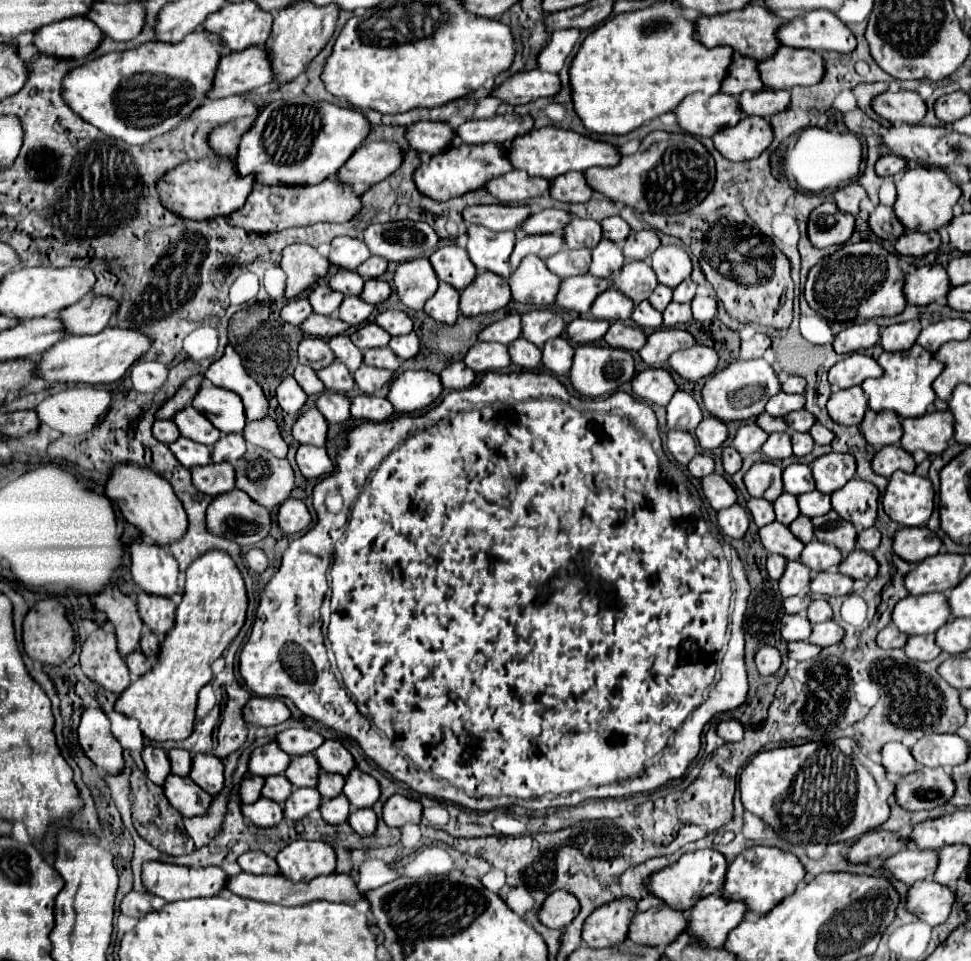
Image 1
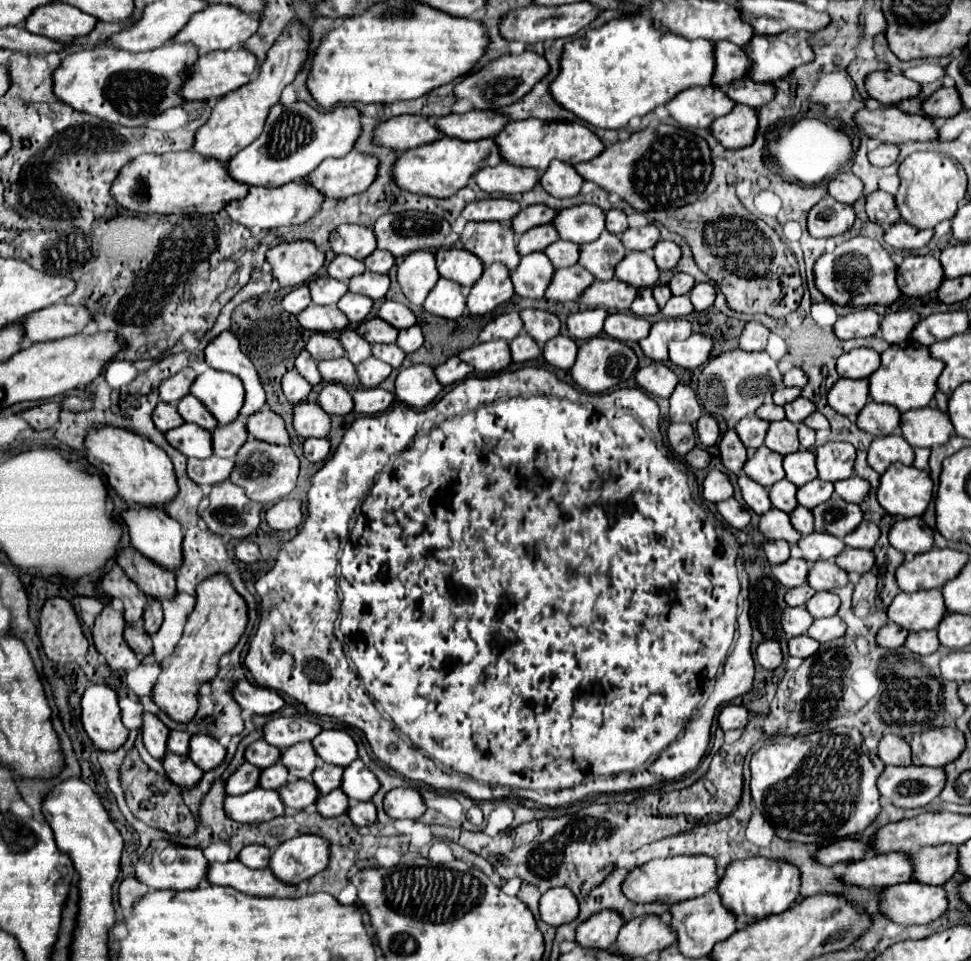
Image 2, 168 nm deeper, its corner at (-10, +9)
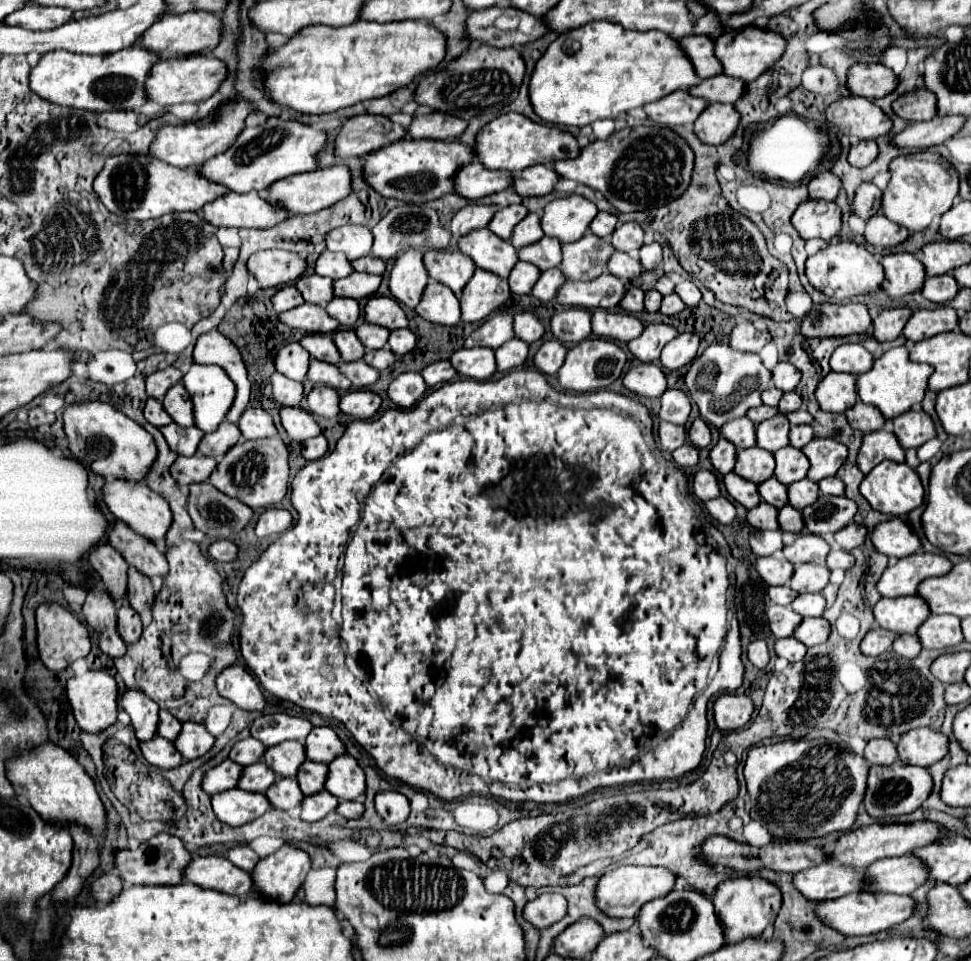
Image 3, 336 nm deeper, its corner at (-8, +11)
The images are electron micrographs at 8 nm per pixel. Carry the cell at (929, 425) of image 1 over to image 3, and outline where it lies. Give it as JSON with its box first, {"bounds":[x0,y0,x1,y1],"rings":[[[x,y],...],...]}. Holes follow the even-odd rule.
{"bounds":[894,411,936,449],"rings":[[[906,411],[894,419],[894,433],[904,449],[920,447],[936,437],[934,423],[924,411]]]}

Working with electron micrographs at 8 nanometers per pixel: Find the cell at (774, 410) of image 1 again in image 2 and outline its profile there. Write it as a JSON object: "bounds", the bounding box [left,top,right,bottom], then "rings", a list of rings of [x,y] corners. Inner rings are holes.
{"bounds":[774,387,802,405],"rings":[[[780,387],[774,391],[774,403],[776,405],[786,405],[786,403],[792,403],[792,399],[800,397],[802,389],[800,387]]]}

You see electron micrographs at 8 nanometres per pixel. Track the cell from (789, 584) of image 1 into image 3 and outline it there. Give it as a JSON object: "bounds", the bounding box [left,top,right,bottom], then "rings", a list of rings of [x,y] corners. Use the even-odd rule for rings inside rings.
{"bounds":[756,555,794,585],"rings":[[[770,555],[756,559],[756,571],[768,585],[788,585],[794,567],[782,555]]]}

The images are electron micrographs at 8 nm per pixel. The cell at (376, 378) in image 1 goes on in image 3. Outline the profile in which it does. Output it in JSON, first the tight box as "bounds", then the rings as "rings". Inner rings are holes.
{"bounds":[338,359,378,389],"rings":[[[362,359],[360,361],[352,361],[352,363],[340,363],[338,369],[340,369],[342,375],[346,375],[350,379],[352,389],[368,387],[368,385],[376,383],[376,379],[378,379],[378,371],[372,369],[370,365],[366,365]]]}

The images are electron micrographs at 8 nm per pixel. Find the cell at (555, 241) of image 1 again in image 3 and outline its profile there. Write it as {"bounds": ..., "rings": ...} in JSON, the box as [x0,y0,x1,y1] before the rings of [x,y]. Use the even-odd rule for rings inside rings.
{"bounds":[510,213,544,249],"rings":[[[528,213],[512,231],[512,237],[510,237],[510,243],[520,249],[524,245],[530,245],[538,239],[542,239],[544,233],[540,229],[540,217],[536,213]]]}

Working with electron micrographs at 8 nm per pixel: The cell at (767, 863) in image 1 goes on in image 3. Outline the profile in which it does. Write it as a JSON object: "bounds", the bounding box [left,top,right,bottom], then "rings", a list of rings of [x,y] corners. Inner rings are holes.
{"bounds":[714,877,782,945],"rings":[[[736,877],[720,883],[714,895],[714,907],[720,925],[724,929],[726,945],[738,943],[748,937],[760,937],[764,929],[774,923],[780,905],[782,905],[780,891],[770,881],[764,881],[760,877]]]}

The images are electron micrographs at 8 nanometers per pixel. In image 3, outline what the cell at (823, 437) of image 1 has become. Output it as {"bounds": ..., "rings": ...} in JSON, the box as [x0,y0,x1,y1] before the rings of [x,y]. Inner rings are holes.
{"bounds":[786,409,814,425],"rings":[[[804,409],[794,411],[794,413],[788,413],[786,419],[790,421],[790,425],[800,425],[800,423],[812,423],[812,421],[814,421],[812,415],[810,415],[808,411],[804,411]]]}

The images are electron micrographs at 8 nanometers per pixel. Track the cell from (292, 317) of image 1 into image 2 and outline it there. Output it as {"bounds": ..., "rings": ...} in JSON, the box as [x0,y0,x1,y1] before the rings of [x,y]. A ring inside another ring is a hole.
{"bounds":[282,285,312,315],"rings":[[[300,285],[298,289],[286,293],[284,299],[282,299],[284,311],[288,311],[288,313],[292,313],[292,315],[298,315],[298,313],[304,311],[310,303],[312,303],[312,299],[310,299],[310,291],[308,291],[306,285]]]}

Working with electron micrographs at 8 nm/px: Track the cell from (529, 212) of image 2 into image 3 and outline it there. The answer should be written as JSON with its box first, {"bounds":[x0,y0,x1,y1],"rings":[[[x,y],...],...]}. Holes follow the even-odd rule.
{"bounds":[488,205,528,239],"rings":[[[522,205],[502,207],[502,209],[498,209],[496,215],[490,219],[488,229],[490,229],[494,235],[498,235],[498,237],[508,239],[510,233],[512,233],[512,229],[514,229],[514,225],[518,225],[518,223],[526,217],[526,213],[528,213],[528,211],[526,211]]]}

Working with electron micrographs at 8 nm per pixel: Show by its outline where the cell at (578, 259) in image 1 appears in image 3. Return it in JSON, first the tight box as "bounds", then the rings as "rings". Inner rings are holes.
{"bounds":[518,237,562,271],"rings":[[[542,237],[538,243],[526,245],[518,251],[518,259],[536,265],[540,271],[548,271],[552,267],[558,267],[562,261],[560,241],[554,237]]]}

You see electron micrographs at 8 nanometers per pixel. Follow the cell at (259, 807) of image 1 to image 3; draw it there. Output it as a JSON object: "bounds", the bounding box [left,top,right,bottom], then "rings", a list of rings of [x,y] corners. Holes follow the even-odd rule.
{"bounds":[212,789,270,827],"rings":[[[230,789],[224,793],[212,795],[212,809],[218,821],[238,827],[250,823],[266,813],[270,803],[260,793],[250,793],[242,789]]]}

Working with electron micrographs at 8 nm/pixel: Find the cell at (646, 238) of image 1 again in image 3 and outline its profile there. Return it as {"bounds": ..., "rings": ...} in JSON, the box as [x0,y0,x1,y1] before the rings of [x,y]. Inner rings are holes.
{"bounds":[610,223,644,253],"rings":[[[624,223],[614,229],[610,243],[614,245],[616,251],[636,253],[642,247],[642,239],[644,239],[644,231],[638,223]]]}

